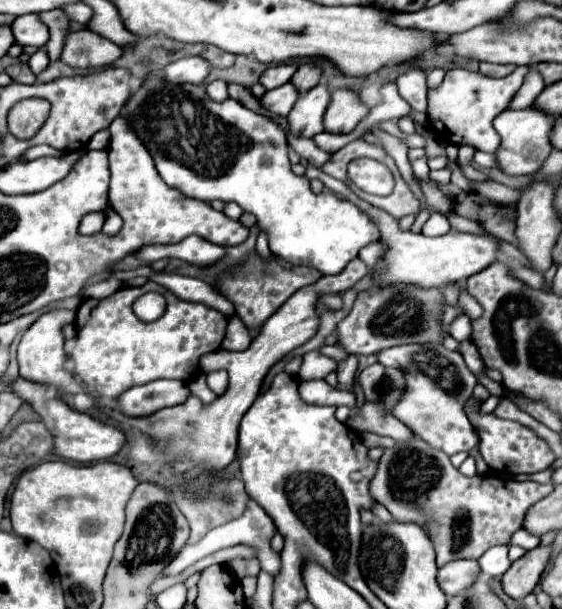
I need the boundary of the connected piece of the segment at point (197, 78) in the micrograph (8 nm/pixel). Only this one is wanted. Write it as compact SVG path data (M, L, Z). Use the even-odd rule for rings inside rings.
M198 55L178 59L164 69L164 77L176 79L176 83L178 81L202 83L208 77L208 73L210 73L210 63L204 57L198 57Z

